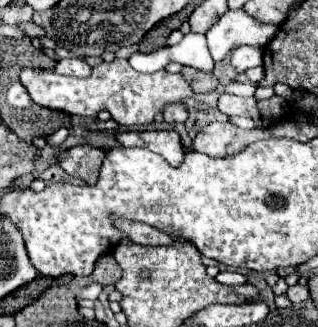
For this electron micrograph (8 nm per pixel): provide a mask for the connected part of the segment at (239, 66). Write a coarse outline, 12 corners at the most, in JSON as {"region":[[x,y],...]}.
{"region":[[241,46],[227,58],[237,74],[263,64],[263,52]]}

